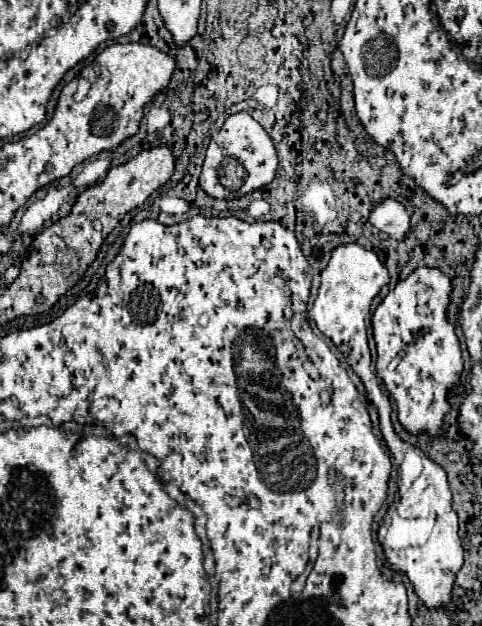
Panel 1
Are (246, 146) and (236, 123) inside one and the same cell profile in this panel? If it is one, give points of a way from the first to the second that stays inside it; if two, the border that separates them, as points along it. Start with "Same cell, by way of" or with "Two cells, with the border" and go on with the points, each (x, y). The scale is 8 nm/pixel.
Same cell, by way of (236, 137)

